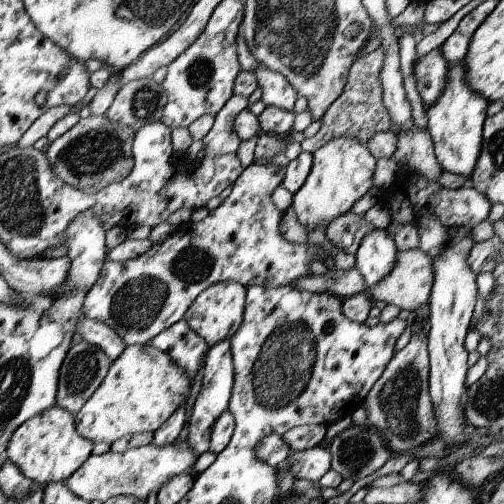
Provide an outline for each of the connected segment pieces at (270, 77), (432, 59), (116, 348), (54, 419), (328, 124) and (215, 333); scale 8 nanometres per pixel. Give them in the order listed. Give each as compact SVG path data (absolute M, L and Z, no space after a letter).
M262 64L252 70L257 85L262 90L261 100L265 106L277 106L286 112L294 112L294 104L299 98L297 90L280 74L264 68Z
M442 46L417 58L414 62L414 78L425 108L432 106L440 98L448 80L448 62L442 54Z
M86 316L77 321L74 332L78 332L84 341L103 349L112 363L127 347L121 336L111 326L98 320L90 320Z
M55 405L32 416L14 432L6 456L26 478L39 486L68 480L90 458L94 445L95 442L79 433L75 415Z
M380 47L369 55L360 56L352 64L351 72L348 74L347 86L343 94L332 103L326 114L322 116L320 130L311 138L301 142L301 149L314 154L318 148L326 146L332 140L347 138L357 140L360 144L367 146L368 140L376 132L388 132L391 130L391 116L383 102L382 84L380 84L380 72L384 66L384 50Z
M234 281L219 282L209 286L206 291L199 294L183 319L196 334L199 334L206 341L209 348L212 348L219 342L231 339L239 331L243 324L246 304L247 288L243 284Z

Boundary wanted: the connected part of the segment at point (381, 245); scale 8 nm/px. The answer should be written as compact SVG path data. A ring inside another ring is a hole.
M376 228L361 240L354 254L355 266L363 276L367 290L374 288L378 280L384 280L392 272L398 252L394 239L386 229Z

